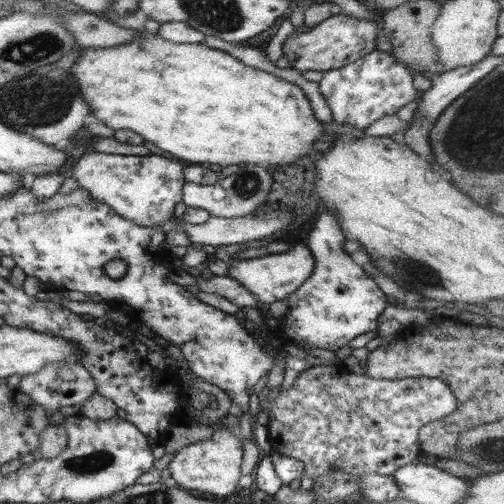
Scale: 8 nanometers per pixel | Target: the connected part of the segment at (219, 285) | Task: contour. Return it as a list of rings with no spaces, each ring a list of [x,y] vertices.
[[[200,275],[196,278],[195,284],[198,285],[201,291],[214,292],[214,294],[218,294],[218,296],[222,296],[222,298],[233,302],[238,308],[243,306],[256,307],[254,293],[228,275],[214,275],[212,278],[206,280]]]

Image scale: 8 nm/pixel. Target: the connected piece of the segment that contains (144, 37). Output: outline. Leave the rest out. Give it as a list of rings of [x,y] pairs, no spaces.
[[[140,31],[140,34],[134,40],[134,43],[127,43],[118,47],[82,49],[83,53],[78,63],[67,71],[67,74],[71,74],[71,78],[77,84],[82,97],[84,97],[84,101],[87,102],[87,106],[92,108],[92,114],[98,118],[98,121],[108,127],[114,130],[132,130],[136,134],[140,134],[144,140],[152,142],[160,150],[170,152],[170,154],[177,156],[183,161],[187,160],[195,165],[203,166],[220,164],[222,167],[230,166],[230,164],[258,164],[258,166],[292,164],[294,160],[312,154],[312,148],[314,148],[316,140],[320,136],[324,136],[323,122],[320,122],[316,118],[314,110],[310,105],[310,100],[306,97],[306,94],[304,94],[300,86],[276,78],[276,76],[268,72],[246,66],[246,64],[233,58],[230,54],[204,46],[203,43],[190,45],[177,44],[166,40],[166,38],[162,38],[159,32],[152,33],[147,31]]]

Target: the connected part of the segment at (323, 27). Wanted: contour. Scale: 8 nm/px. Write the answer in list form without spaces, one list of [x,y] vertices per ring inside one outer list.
[[[340,13],[322,20],[310,30],[304,30],[304,26],[295,28],[285,41],[282,56],[290,60],[292,69],[323,73],[343,68],[377,51],[376,37],[379,35],[380,25],[375,21],[358,20]]]

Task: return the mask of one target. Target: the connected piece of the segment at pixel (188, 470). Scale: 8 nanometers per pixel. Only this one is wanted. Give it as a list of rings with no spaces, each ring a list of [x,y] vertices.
[[[217,425],[210,439],[177,450],[167,467],[177,486],[184,490],[200,490],[217,497],[228,496],[236,490],[243,475],[241,464],[244,453],[240,437],[226,426]]]

